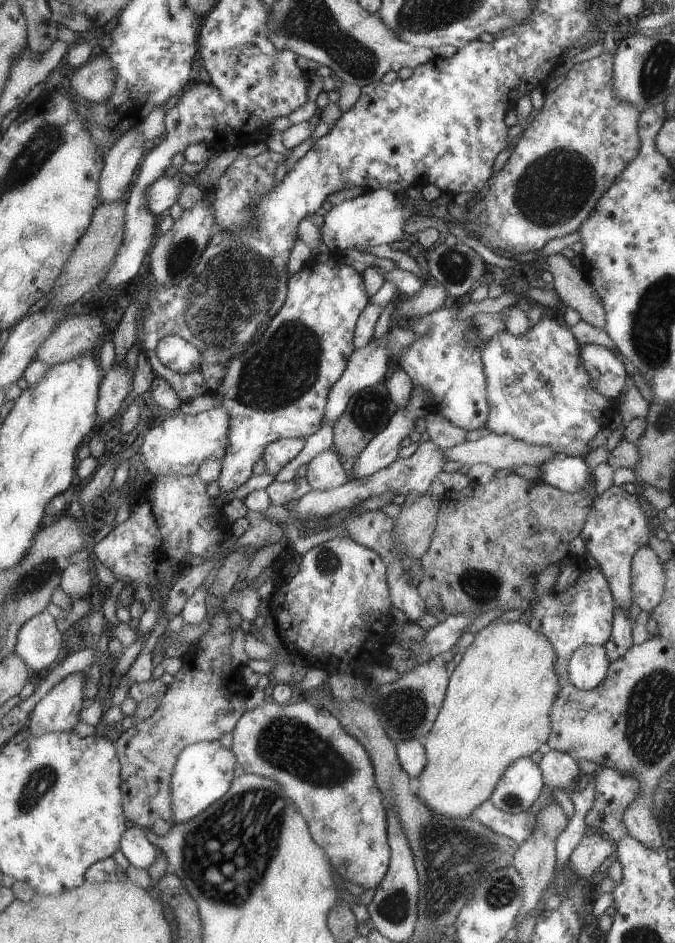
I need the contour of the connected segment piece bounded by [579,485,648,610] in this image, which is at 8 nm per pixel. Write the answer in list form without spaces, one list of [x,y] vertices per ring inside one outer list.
[[[612,485],[592,500],[592,507],[589,507],[584,527],[579,534],[579,538],[584,542],[586,554],[593,557],[601,572],[605,573],[616,606],[621,606],[623,610],[628,610],[632,602],[631,559],[640,546],[648,544],[646,519],[645,511],[637,502],[636,495],[625,492],[620,486]]]

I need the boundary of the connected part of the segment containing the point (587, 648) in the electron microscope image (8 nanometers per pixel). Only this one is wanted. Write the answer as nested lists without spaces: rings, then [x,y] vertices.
[[[583,644],[568,660],[567,683],[582,691],[591,690],[603,680],[609,663],[603,646]]]

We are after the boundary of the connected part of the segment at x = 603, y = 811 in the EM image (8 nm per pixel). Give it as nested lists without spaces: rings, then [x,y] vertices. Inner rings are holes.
[[[609,767],[597,770],[591,780],[593,780],[593,786],[595,786],[596,797],[592,806],[586,812],[584,822],[589,830],[602,832],[609,836],[614,843],[619,842],[628,834],[623,816],[624,812],[636,800],[640,790],[640,782],[637,781],[637,776],[633,776],[633,774],[629,776],[628,773],[617,772],[616,769],[610,769]]]

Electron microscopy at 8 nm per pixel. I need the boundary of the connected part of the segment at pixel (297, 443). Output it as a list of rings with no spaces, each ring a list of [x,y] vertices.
[[[280,438],[269,443],[260,458],[265,461],[265,472],[269,476],[275,476],[289,460],[295,458],[306,438]]]

